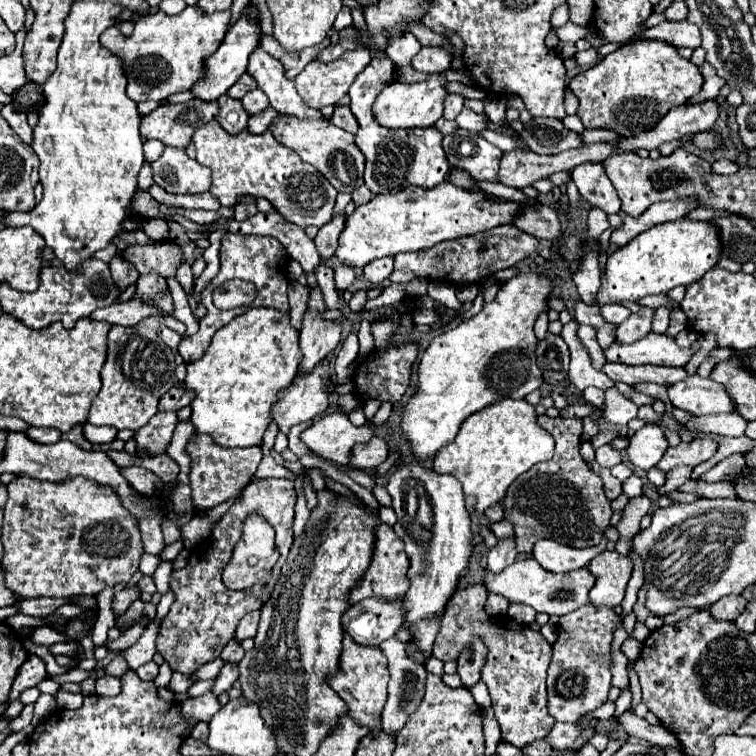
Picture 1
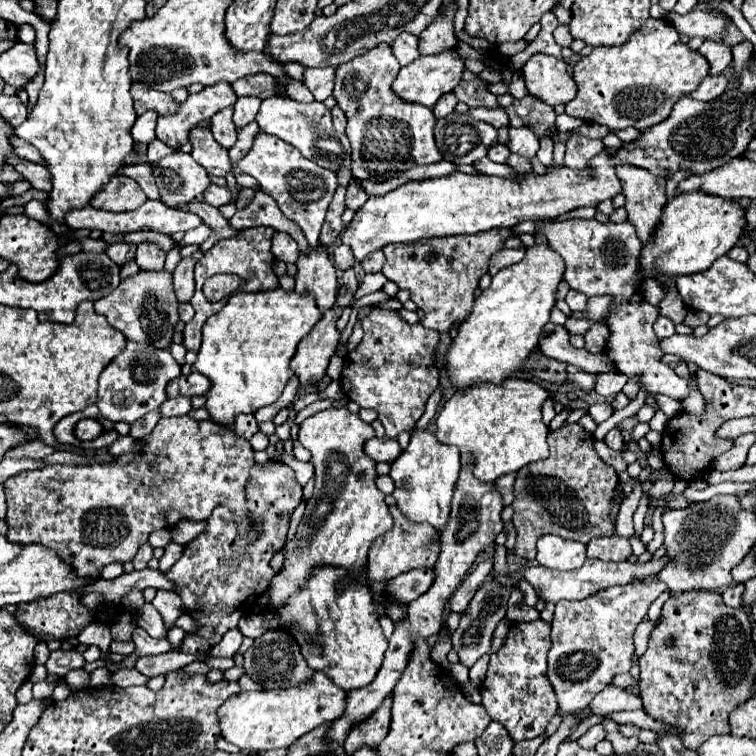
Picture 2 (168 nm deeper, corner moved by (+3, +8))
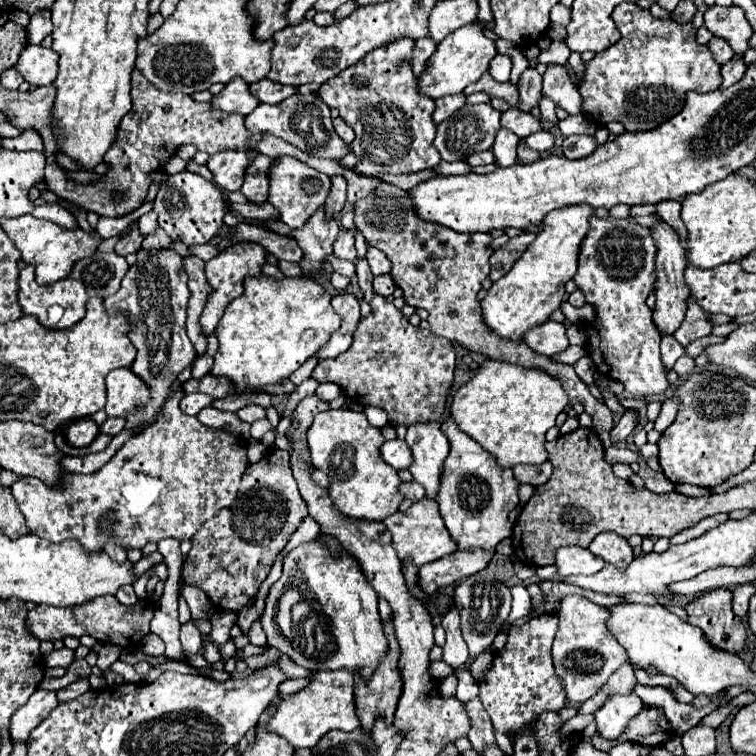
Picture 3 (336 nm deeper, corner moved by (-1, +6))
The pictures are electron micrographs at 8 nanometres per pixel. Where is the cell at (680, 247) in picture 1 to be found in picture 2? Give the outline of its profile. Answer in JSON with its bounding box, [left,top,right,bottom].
[639,193,745,279]

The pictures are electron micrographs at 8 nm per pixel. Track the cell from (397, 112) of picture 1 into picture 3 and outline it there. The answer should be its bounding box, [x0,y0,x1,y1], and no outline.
[419,21,497,99]

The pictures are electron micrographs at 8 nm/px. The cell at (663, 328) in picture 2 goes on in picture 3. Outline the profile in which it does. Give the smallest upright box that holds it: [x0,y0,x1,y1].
[661,337,685,371]

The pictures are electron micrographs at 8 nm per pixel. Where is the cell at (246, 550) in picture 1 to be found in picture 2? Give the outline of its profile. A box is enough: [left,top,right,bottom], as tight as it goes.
[7,415,261,577]

